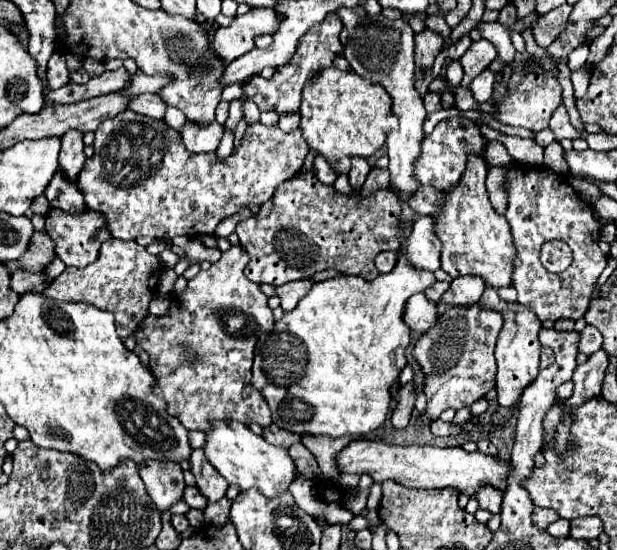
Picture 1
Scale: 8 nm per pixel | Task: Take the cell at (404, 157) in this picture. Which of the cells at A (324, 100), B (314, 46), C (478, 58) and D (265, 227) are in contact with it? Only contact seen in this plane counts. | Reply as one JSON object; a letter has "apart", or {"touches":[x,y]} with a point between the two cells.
{"A":{"touches":[386,93]},"B":{"touches":[345,58]},"C":"apart","D":{"touches":[401,212]}}

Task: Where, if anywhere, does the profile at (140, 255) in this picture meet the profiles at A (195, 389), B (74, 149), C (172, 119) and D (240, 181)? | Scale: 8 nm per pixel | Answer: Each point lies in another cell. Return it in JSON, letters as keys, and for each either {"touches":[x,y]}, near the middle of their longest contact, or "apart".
{"A":{"touches":[139,323]},"B":"apart","C":"apart","D":{"touches":[123,240]}}

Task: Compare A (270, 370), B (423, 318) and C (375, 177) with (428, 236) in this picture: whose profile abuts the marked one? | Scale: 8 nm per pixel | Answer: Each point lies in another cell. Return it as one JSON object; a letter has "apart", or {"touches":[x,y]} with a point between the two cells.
{"A":{"touches":[406,260]},"B":"apart","C":"apart"}

